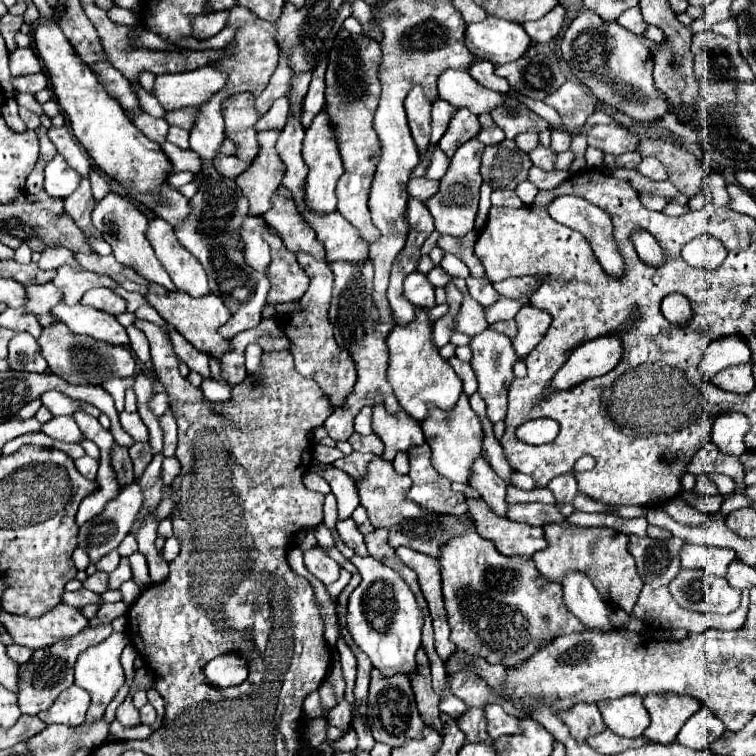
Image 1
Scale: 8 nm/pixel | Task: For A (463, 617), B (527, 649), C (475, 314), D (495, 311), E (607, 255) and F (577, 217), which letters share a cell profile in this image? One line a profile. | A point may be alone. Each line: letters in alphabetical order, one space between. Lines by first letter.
A B
C
D
E F

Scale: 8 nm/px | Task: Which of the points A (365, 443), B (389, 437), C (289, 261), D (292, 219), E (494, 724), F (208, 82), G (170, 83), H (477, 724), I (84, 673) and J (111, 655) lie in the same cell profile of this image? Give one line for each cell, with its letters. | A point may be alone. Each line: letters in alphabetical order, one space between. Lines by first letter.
A
B
C
D
E
F G
H
I J

